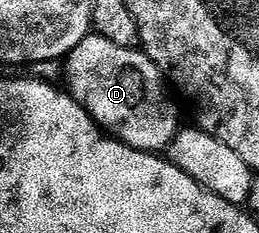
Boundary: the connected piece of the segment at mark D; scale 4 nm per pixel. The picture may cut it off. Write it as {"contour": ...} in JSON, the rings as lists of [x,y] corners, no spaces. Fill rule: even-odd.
{"contour":[[[89,36],[73,48],[73,52],[65,59],[67,65],[66,89],[79,105],[87,109],[87,113],[110,137],[117,138],[135,150],[163,152],[170,147],[175,135],[181,129],[179,118],[173,107],[167,103],[167,94],[163,91],[165,79],[153,64],[153,60],[139,48],[121,48],[109,40],[98,36]]]}

